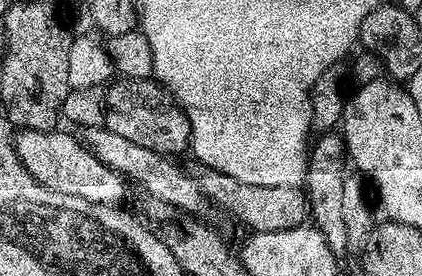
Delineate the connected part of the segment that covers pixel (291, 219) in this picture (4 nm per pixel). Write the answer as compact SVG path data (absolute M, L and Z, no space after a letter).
M191 162L187 172L197 181L209 202L216 203L238 219L251 232L278 232L303 226L309 218L308 199L299 186L247 185L200 162Z

